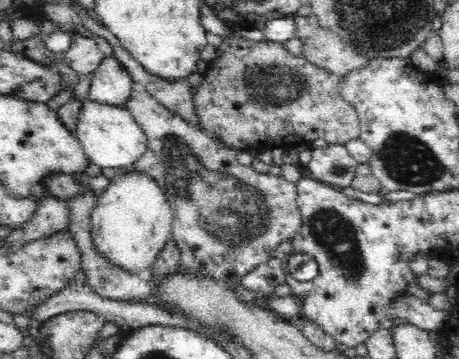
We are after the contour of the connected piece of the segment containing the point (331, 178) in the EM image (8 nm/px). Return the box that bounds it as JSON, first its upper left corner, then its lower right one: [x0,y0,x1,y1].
[305,144,360,188]

